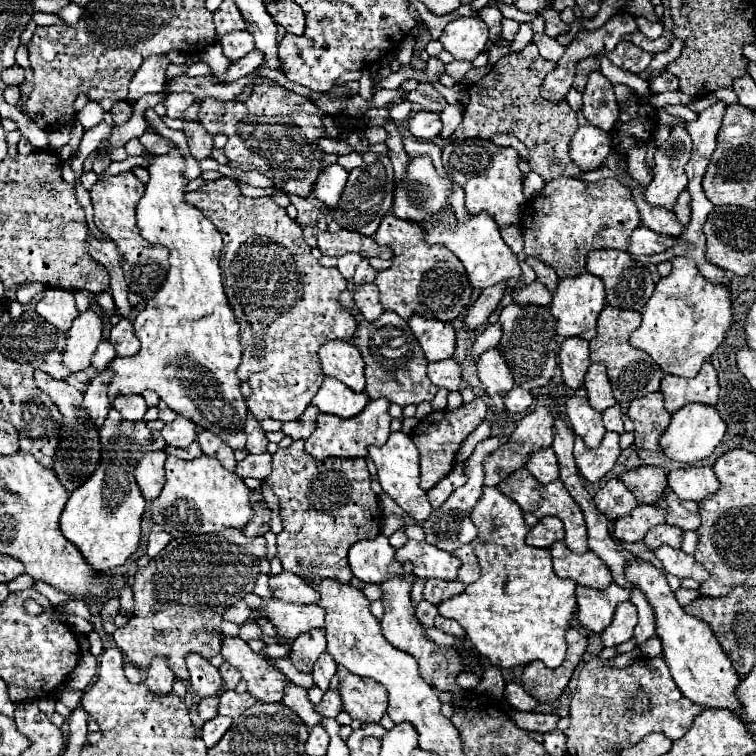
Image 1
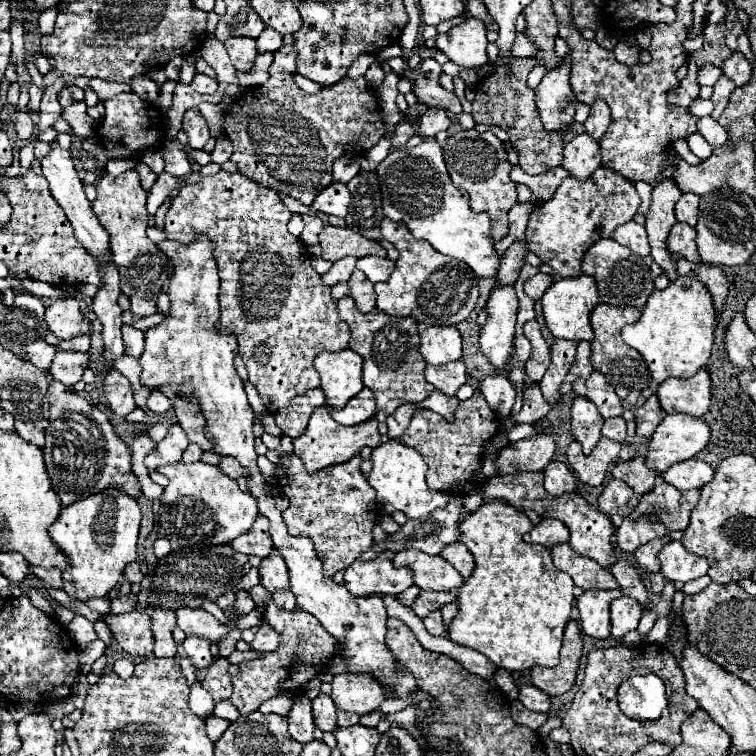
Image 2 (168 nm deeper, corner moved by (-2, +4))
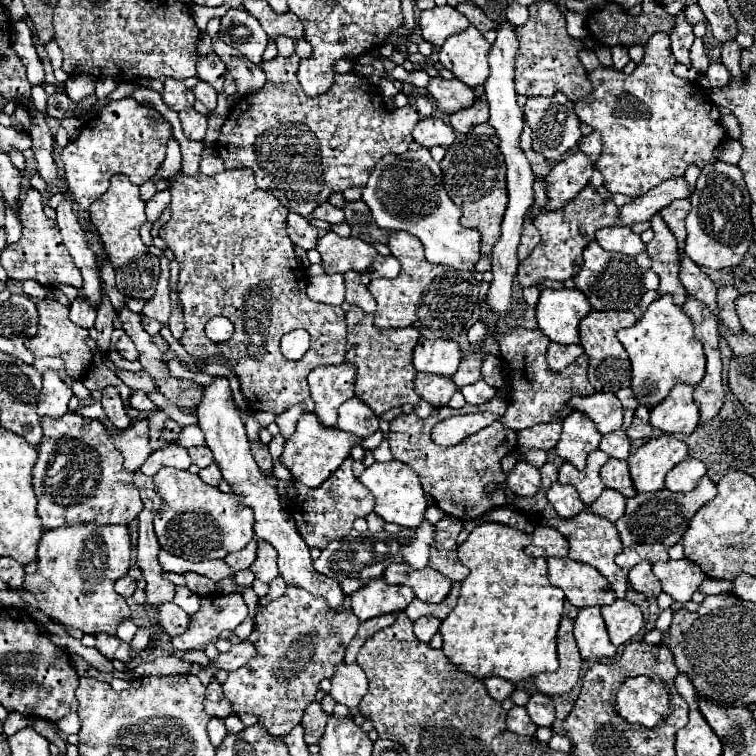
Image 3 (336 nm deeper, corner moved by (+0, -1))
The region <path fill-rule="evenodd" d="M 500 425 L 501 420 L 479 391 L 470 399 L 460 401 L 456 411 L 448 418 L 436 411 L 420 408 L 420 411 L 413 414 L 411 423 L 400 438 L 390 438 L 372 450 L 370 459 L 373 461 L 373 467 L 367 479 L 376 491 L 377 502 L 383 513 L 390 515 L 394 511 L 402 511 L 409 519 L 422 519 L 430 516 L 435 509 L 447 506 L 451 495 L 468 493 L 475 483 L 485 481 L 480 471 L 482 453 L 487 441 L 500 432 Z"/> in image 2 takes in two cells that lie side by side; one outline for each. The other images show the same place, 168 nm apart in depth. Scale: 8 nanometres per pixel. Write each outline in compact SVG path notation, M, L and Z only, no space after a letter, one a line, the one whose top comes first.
M477 391L475 394L464 401L460 401L456 411L451 417L445 418L436 411L420 408L413 414L411 423L407 430L404 430L401 435L401 443L404 443L409 448L415 449L416 452L423 456L426 464L426 483L430 489L434 491L446 492L450 495L462 495L471 491L475 483L485 481L484 475L480 471L482 453L487 441L492 440L492 437L500 432L501 420L497 418L489 404L485 400L485 396Z
M390 438L386 443L374 447L371 461L373 467L367 479L376 491L376 498L383 513L390 515L394 511L402 511L409 519L422 519L430 516L437 508L449 504L450 494L434 491L426 483L426 464L423 456L415 449L401 443L400 438Z

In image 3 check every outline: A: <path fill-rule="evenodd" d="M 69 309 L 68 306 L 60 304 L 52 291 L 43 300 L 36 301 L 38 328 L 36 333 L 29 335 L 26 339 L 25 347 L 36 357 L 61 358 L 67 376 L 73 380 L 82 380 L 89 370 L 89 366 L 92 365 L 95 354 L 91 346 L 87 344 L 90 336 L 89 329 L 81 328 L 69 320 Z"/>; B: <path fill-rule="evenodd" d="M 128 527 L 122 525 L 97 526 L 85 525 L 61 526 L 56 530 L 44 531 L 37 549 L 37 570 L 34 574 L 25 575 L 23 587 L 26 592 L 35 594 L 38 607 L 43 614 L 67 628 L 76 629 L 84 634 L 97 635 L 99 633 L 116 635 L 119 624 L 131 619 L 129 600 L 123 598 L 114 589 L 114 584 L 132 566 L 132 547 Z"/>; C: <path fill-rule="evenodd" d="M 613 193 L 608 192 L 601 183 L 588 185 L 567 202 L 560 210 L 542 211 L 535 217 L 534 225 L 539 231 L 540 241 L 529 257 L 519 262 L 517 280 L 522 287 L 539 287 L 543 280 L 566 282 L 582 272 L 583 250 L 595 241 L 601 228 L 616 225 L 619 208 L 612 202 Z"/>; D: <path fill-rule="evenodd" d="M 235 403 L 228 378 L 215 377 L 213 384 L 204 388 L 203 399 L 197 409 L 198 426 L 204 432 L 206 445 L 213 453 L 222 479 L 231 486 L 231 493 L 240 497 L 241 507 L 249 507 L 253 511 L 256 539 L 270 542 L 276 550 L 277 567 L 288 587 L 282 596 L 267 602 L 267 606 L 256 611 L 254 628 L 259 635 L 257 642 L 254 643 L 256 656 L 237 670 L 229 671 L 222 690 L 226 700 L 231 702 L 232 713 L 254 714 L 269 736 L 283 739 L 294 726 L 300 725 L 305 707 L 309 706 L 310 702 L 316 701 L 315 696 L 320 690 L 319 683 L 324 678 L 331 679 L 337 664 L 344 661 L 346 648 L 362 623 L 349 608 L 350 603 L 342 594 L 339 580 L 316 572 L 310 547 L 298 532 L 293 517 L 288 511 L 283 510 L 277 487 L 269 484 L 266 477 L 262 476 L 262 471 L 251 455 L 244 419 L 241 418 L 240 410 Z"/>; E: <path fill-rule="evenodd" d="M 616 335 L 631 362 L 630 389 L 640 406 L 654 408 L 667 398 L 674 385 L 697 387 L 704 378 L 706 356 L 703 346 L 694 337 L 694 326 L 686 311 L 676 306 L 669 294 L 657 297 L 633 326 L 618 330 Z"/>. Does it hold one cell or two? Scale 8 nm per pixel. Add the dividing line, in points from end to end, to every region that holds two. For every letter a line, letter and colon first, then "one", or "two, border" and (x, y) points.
A: one
B: one
C: one
D: two, border (288, 585), (298, 585), (314, 596), (322, 597), (334, 609), (345, 608), (347, 601)
E: one

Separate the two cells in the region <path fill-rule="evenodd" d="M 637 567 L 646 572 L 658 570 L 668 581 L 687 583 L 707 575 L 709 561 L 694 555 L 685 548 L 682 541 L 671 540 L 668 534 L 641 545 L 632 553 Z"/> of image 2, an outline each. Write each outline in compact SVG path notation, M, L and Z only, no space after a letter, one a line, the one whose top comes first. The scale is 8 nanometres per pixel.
M665 534L637 548L632 553L637 561L637 567L644 568L646 572L656 572L660 570L660 562L657 555L669 541L672 541L671 536Z
M669 541L657 555L660 571L668 581L687 583L707 575L709 561L694 555L685 548L682 541Z

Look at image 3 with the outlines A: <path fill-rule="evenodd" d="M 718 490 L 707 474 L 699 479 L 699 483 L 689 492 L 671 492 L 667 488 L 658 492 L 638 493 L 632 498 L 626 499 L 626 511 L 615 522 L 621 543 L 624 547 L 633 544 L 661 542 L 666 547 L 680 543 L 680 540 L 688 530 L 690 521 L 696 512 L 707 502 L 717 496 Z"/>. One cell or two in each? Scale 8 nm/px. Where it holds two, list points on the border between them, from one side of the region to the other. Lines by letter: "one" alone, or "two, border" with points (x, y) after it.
A: one

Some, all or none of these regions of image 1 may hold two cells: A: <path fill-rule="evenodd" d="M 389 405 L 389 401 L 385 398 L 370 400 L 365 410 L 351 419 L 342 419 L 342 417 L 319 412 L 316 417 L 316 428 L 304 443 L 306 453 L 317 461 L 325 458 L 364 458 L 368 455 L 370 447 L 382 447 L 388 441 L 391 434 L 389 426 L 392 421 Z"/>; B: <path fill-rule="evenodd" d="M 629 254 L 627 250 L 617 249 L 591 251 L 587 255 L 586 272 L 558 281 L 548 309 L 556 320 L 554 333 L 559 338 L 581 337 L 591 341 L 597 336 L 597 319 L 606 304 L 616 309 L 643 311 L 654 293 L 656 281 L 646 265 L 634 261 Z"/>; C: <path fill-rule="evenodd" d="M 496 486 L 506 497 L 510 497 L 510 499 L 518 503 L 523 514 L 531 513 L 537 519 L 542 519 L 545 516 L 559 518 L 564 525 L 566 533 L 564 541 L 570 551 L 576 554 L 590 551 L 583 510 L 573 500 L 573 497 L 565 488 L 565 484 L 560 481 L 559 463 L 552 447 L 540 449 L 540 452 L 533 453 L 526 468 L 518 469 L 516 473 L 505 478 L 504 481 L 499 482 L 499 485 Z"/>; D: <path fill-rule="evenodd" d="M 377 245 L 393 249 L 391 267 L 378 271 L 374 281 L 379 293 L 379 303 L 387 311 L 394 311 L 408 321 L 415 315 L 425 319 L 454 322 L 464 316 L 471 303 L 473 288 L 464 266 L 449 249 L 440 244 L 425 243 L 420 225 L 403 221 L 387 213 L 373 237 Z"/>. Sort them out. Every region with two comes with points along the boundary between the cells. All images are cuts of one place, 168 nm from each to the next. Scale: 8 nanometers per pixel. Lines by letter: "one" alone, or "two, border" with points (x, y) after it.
A: one
B: two, border (586, 272), (590, 272), (600, 280), (605, 292), (604, 299), (606, 303)
C: two, border (526, 467), (543, 484), (559, 480)
D: one

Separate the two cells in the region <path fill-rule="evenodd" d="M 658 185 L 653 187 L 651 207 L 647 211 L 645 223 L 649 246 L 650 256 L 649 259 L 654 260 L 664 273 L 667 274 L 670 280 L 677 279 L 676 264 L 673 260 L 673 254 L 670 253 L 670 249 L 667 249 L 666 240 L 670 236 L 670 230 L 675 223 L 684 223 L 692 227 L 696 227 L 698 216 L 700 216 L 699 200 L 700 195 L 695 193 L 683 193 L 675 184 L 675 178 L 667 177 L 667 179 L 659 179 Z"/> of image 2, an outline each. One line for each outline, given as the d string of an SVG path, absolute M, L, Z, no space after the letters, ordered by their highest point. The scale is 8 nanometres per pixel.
M675 178L659 179L658 185L653 187L651 207L647 211L645 223L649 246L649 259L654 260L670 280L677 279L676 264L673 254L667 249L666 240L670 236L670 230L677 222L675 216L676 201L683 192L675 184Z
M683 193L680 199L676 201L675 216L678 223L684 223L696 227L699 209L700 195L695 193Z

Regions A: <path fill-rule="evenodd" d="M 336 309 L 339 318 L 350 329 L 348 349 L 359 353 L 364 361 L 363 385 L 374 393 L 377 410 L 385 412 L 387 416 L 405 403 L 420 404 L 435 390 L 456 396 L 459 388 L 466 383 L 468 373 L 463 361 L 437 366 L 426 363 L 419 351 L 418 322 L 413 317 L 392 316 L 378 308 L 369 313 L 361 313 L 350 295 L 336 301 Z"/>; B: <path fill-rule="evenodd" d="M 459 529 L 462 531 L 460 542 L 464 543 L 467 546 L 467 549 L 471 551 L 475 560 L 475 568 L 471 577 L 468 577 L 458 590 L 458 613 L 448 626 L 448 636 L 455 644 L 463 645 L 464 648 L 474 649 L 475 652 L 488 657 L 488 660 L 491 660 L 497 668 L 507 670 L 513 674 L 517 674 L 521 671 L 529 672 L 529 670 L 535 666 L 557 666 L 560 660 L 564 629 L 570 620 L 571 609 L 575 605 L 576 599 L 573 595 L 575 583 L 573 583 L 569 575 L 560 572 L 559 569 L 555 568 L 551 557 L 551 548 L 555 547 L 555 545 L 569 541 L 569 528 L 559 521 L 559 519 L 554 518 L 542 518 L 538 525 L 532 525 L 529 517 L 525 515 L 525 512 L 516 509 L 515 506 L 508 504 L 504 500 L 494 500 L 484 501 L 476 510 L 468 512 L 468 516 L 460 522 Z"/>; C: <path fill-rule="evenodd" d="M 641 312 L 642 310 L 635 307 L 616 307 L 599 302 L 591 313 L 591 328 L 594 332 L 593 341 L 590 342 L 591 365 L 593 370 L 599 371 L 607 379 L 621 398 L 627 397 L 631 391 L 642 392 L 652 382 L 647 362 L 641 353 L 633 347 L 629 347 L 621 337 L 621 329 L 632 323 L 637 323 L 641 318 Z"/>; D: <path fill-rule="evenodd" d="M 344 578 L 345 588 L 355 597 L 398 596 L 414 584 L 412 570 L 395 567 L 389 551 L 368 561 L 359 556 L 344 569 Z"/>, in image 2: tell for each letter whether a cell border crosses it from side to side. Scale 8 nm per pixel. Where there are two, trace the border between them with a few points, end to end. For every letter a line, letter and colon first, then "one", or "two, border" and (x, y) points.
A: two, border (428, 364), (423, 370), (423, 375), (435, 389)
B: two, border (534, 526), (523, 536), (523, 539), (526, 542), (543, 544), (550, 550)
C: one
D: one

